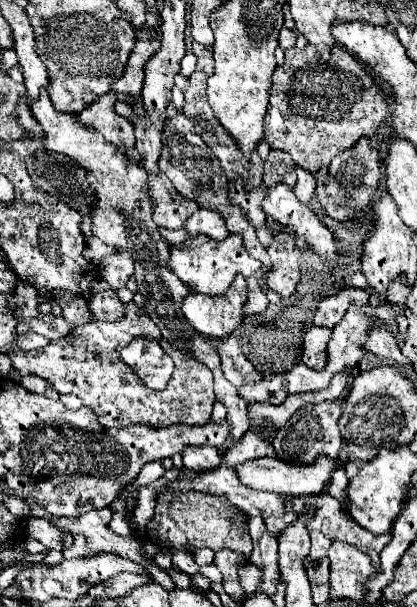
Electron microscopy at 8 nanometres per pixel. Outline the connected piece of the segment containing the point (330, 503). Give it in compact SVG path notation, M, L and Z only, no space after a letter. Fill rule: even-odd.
M330 494L292 498L292 506L294 506L296 514L302 514L306 504L310 504L314 510L312 520L308 522L308 530L320 530L326 538L342 538L344 542L356 546L364 554L376 552L368 558L372 560L372 566L378 572L378 556L380 556L378 552L382 552L382 548L388 544L390 534L374 536L374 534L366 532L364 528L360 528L356 522L350 520L348 514L342 512L342 504L336 498L332 498Z

